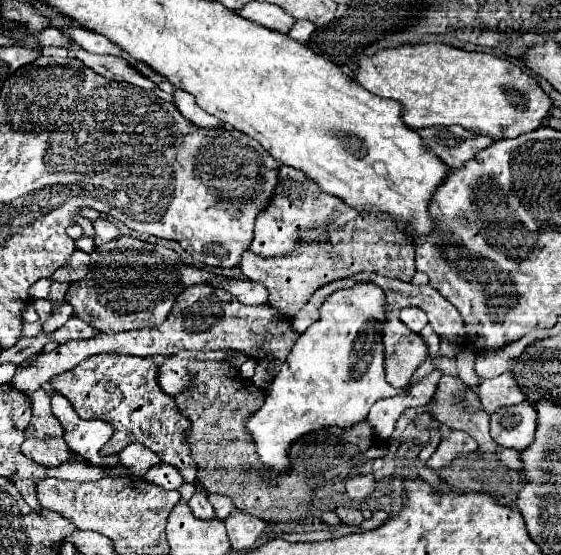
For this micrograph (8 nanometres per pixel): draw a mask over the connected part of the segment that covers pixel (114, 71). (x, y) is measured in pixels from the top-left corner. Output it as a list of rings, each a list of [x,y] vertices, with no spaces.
[[[76,44],[66,46],[66,50],[70,52],[70,56],[78,58],[80,62],[90,66],[98,74],[102,74],[104,78],[130,82],[130,84],[136,84],[136,86],[146,88],[146,90],[154,90],[156,88],[156,84],[152,84],[148,78],[144,78],[140,72],[136,72],[130,64],[126,64],[124,58],[118,58],[118,56],[96,56],[96,54],[86,52],[84,48],[78,48]]]

